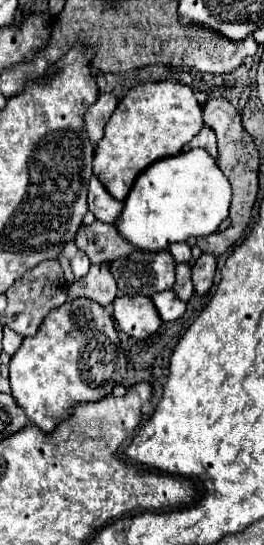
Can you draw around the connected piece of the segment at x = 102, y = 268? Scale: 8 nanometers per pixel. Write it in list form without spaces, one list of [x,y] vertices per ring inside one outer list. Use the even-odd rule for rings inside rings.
[[[109,264],[91,266],[89,274],[69,286],[69,298],[89,298],[101,306],[111,304],[117,298],[117,284],[109,270]]]

